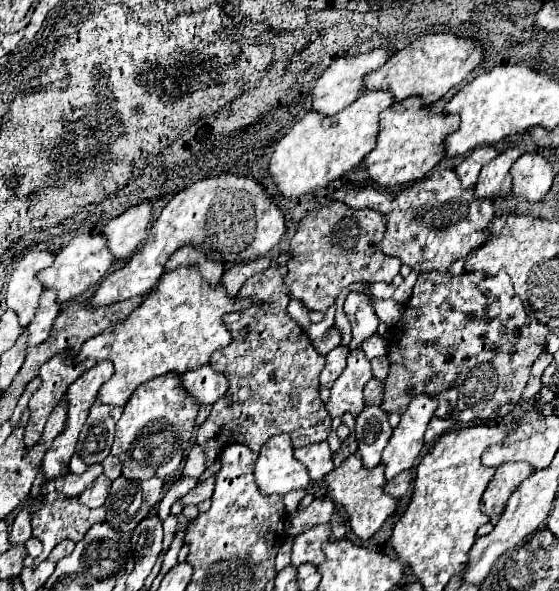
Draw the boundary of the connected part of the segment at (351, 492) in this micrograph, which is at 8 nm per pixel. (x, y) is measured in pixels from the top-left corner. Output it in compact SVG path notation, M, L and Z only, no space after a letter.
M356 453L350 455L348 459L344 459L340 467L332 469L332 473L328 473L324 477L324 481L328 485L328 495L346 509L346 513L350 517L350 527L360 539L370 539L384 525L384 521L398 509L400 501L396 497L384 493L384 485L386 485L384 465L366 469L362 465L360 457L356 457Z

